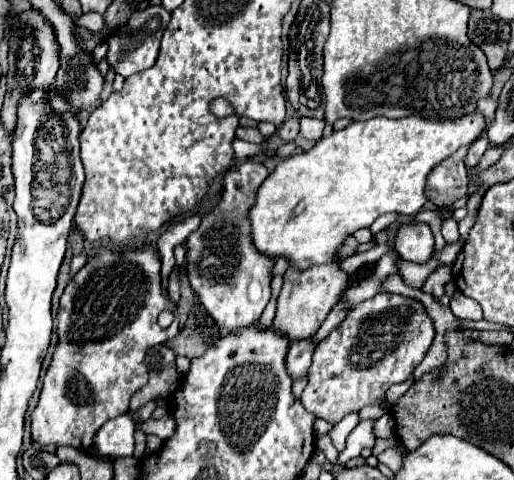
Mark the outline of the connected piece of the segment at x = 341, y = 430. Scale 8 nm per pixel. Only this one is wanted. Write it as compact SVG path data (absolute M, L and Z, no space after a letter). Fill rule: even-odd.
M352 412L352 414L344 416L344 420L342 420L342 422L334 424L334 426L332 426L332 430L328 432L328 436L330 436L330 440L332 440L332 444L336 446L336 450L338 450L338 452L342 452L342 450L344 450L344 446L346 446L346 438L348 438L348 434L354 430L354 426L356 426L356 424L358 424L358 414L356 414L356 412Z

